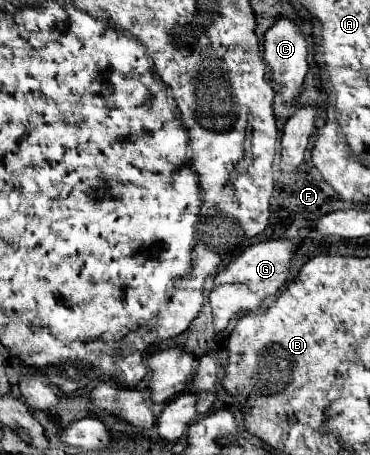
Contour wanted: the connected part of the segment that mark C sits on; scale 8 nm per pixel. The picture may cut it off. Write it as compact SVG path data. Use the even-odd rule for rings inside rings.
M280 16L274 22L274 26L264 34L264 60L270 64L272 78L280 86L280 92L286 102L292 102L300 94L300 86L308 72L306 56L308 56L308 42L306 42L306 36L304 36L298 20Z

